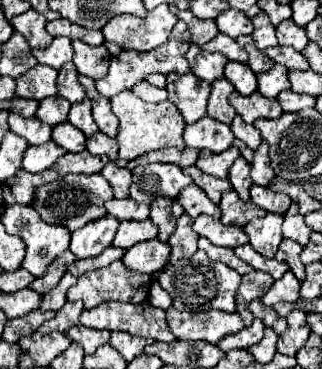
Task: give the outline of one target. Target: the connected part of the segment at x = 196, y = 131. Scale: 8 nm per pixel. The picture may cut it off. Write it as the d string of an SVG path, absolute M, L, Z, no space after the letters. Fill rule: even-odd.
M200 118L194 124L188 124L184 130L184 142L186 148L196 148L196 150L210 150L214 154L224 152L226 148L232 146L234 134L230 126L212 120L212 118Z

